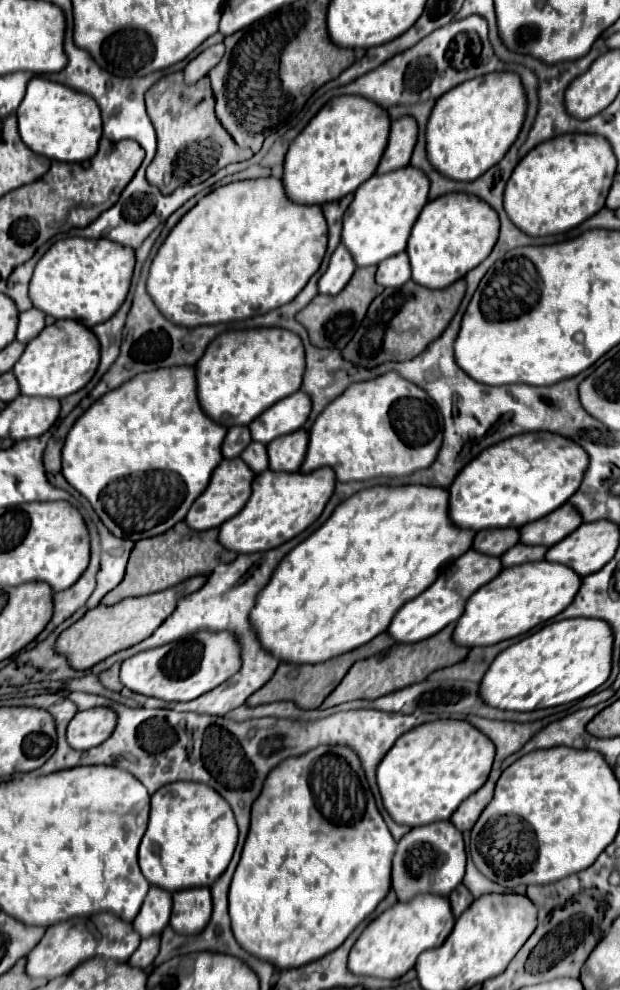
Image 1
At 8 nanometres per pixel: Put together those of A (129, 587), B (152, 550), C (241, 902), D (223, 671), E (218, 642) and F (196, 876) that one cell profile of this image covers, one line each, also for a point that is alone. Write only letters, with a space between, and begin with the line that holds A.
A B
C
D E
F

